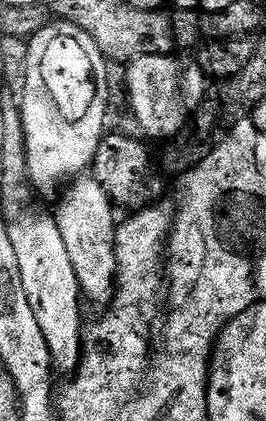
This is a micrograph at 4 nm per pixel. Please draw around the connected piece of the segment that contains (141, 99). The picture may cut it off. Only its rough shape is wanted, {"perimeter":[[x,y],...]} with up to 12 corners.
{"perimeter":[[199,62],[127,64],[143,134],[175,137],[206,94]]}

